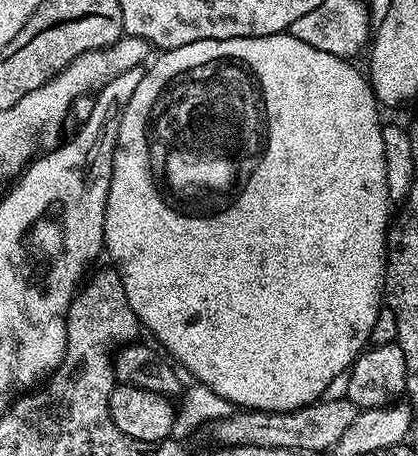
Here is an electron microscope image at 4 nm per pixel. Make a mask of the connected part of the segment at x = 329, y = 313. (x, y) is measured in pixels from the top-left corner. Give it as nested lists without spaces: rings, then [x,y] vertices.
[[[288,31],[267,35],[266,37],[236,37],[235,39],[203,39],[195,43],[187,43],[183,47],[175,47],[158,52],[152,58],[151,64],[145,69],[143,80],[139,87],[135,87],[135,95],[131,95],[131,103],[121,112],[121,122],[117,132],[117,146],[113,152],[113,174],[111,187],[107,191],[107,207],[105,208],[105,247],[112,264],[121,275],[121,282],[129,300],[131,311],[135,311],[137,320],[158,341],[160,348],[170,353],[172,360],[181,364],[193,376],[194,382],[206,385],[215,391],[216,395],[229,400],[235,407],[242,410],[261,409],[264,413],[290,413],[301,409],[305,405],[312,405],[322,396],[324,389],[331,379],[339,375],[344,369],[350,368],[353,362],[361,356],[369,345],[371,327],[375,327],[375,319],[383,307],[383,290],[385,287],[385,258],[387,256],[387,230],[391,225],[389,207],[391,200],[387,189],[387,169],[384,166],[383,135],[381,129],[383,118],[377,114],[379,102],[373,93],[373,86],[369,84],[366,74],[361,73],[353,66],[352,60],[335,55],[327,55],[327,51],[315,51],[308,43],[299,43],[299,39],[292,37]]]

